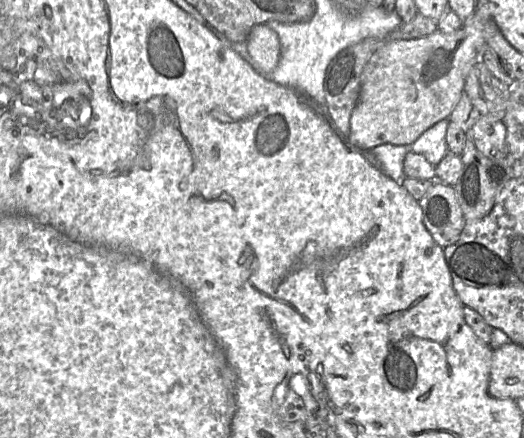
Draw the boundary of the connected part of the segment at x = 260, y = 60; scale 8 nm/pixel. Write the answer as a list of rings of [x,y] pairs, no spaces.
[[[256,24],[246,44],[252,67],[261,75],[271,75],[280,60],[278,34],[266,24]]]

